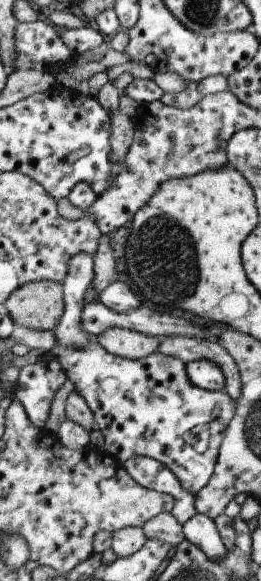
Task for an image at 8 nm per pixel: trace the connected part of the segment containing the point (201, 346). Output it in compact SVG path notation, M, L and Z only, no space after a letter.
M185 336L163 337L158 350L168 356L181 358L186 363L195 360L211 360L223 369L227 379L225 391L238 400L244 391L240 366L229 350L219 341L209 338Z

